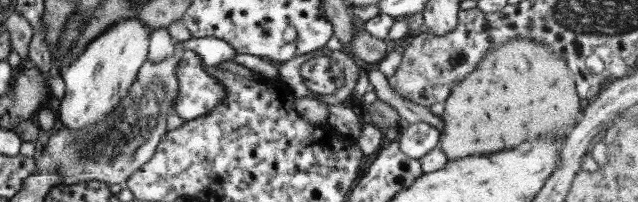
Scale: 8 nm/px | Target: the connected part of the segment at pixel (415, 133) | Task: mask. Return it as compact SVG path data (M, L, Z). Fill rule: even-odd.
M426 122L406 123L402 128L397 146L407 158L418 160L438 146L441 132Z

